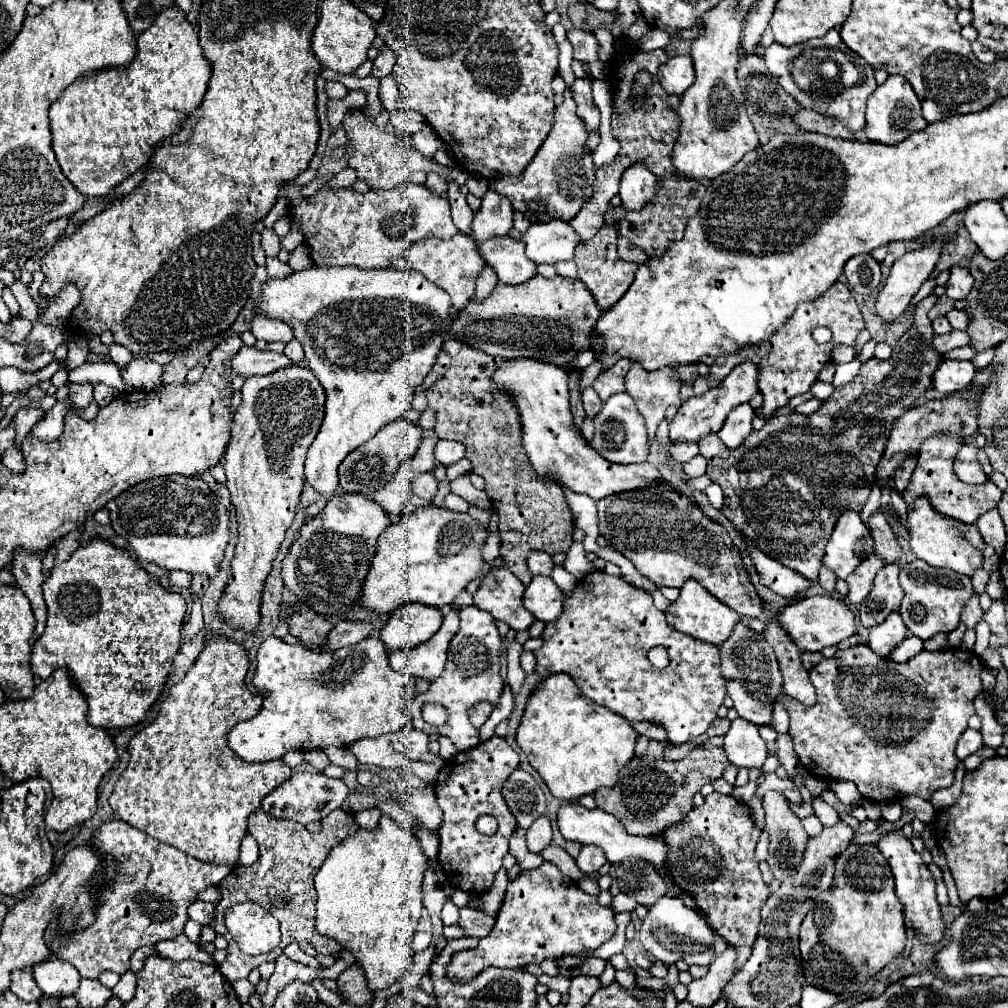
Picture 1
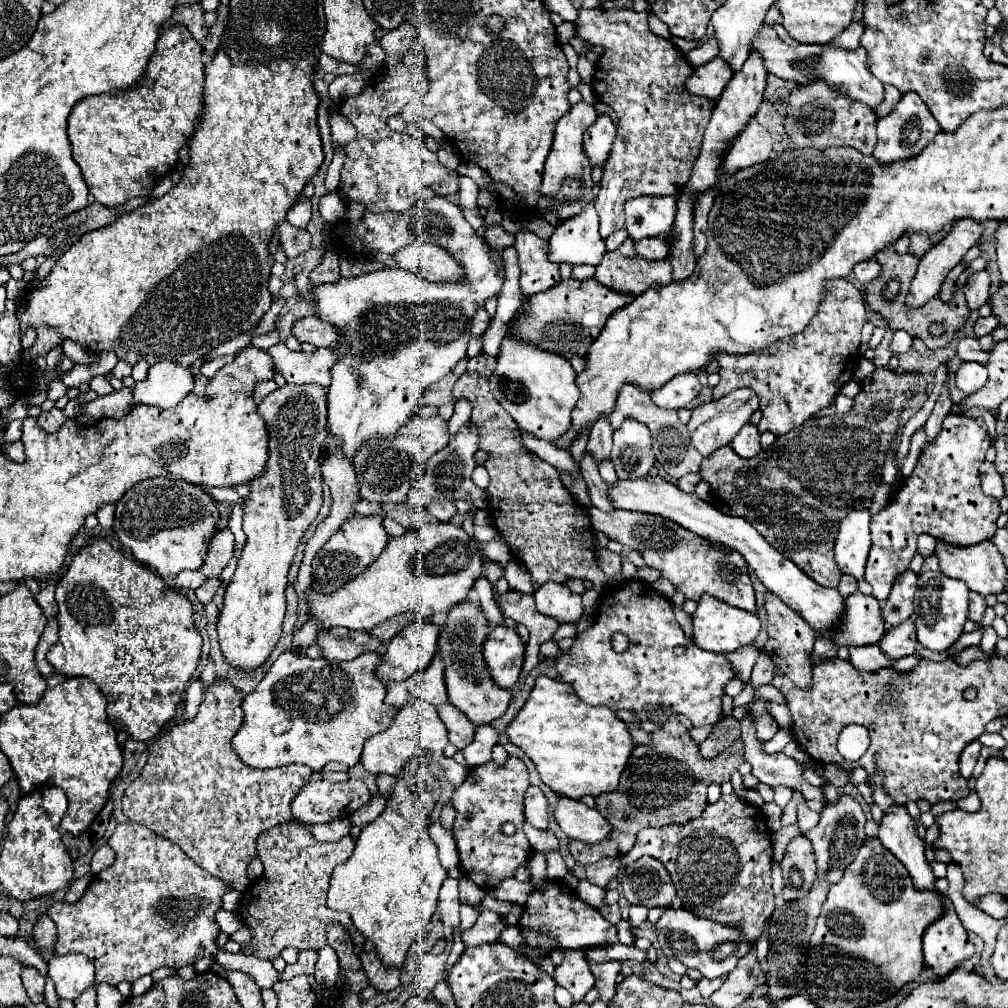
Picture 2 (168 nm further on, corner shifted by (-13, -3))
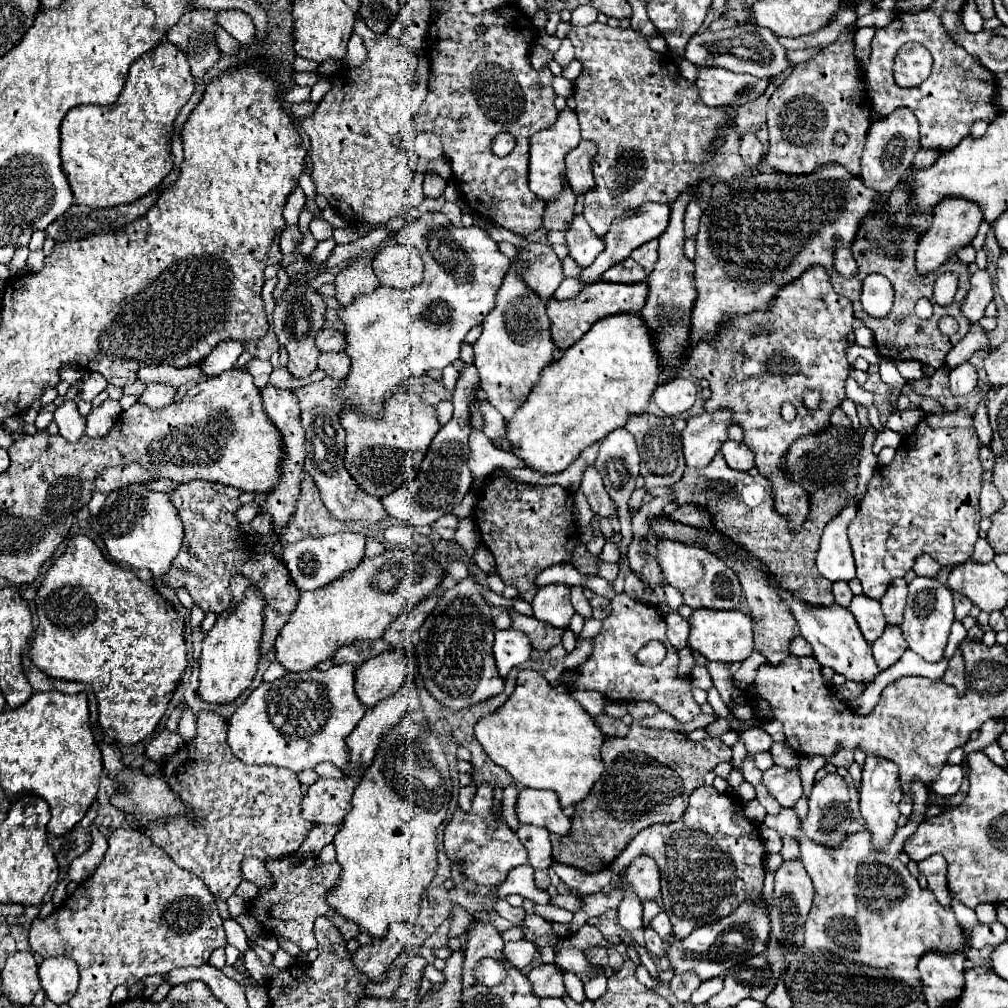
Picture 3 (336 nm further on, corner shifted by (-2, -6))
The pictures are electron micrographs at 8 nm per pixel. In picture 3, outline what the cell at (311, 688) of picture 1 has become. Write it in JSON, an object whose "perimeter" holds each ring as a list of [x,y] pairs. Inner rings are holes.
{"perimeter":[[[333,666],[327,672],[285,674],[273,684],[261,684],[231,716],[227,744],[245,764],[271,764],[301,772],[319,762],[345,766],[345,738],[363,718],[365,706],[355,694],[355,668]]]}

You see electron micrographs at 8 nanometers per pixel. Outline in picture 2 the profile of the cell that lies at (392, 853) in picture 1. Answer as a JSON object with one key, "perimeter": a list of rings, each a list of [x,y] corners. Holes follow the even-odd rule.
{"perimeter":[[[408,763],[408,767],[396,775],[394,785],[394,797],[386,803],[386,809],[380,813],[380,817],[372,823],[368,823],[360,837],[356,839],[354,853],[350,859],[342,865],[338,865],[330,879],[328,899],[326,905],[330,909],[346,911],[352,917],[354,927],[376,945],[376,953],[384,967],[402,969],[404,961],[408,959],[408,951],[416,939],[418,933],[422,933],[434,911],[438,901],[438,891],[448,877],[448,871],[440,865],[438,849],[434,841],[428,835],[428,815],[440,795],[438,779],[432,775],[430,767],[426,763]]]}

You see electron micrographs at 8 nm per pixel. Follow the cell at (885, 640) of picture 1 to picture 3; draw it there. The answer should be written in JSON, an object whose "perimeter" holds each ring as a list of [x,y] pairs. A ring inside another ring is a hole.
{"perimeter":[[[889,624],[885,628],[885,632],[871,644],[871,648],[873,648],[873,656],[875,656],[877,666],[881,670],[887,670],[903,656],[903,652],[907,650],[907,642],[903,638],[901,628]]]}

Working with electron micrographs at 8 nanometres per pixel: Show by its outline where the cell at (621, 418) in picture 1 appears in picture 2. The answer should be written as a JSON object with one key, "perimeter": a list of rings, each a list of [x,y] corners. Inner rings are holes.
{"perimeter":[[[624,419],[614,431],[612,463],[620,479],[644,477],[654,465],[652,433],[644,423],[636,419]]]}

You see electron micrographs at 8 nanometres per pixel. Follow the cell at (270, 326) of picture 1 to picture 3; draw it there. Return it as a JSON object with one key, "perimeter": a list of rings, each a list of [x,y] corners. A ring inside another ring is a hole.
{"perimeter":[[[325,328],[321,334],[317,334],[317,346],[321,352],[343,352],[347,346],[345,334],[333,328]]]}

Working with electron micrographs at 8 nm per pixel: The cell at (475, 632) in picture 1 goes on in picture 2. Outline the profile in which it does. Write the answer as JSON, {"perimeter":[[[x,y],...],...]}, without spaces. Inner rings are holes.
{"perimeter":[[[506,625],[490,627],[486,641],[482,643],[482,657],[492,683],[504,689],[514,689],[524,661],[524,647],[526,645],[516,629]]]}

